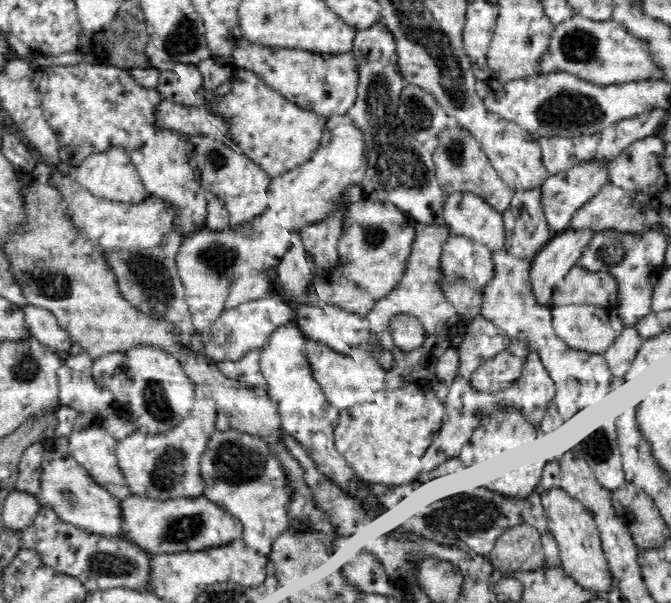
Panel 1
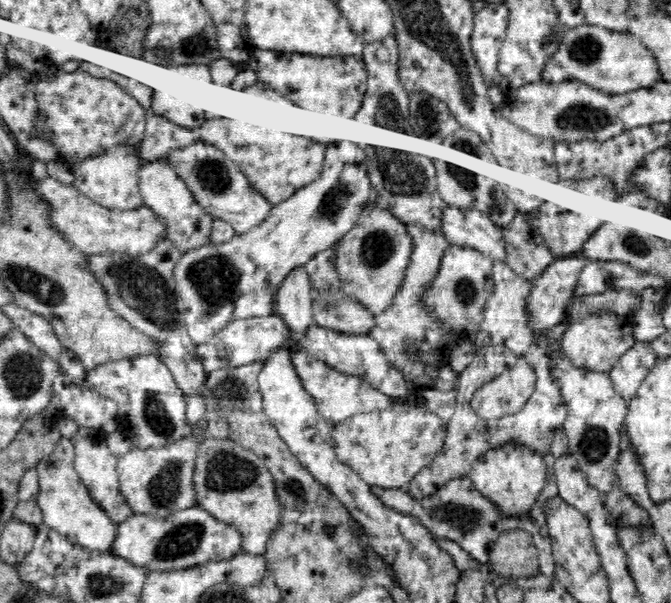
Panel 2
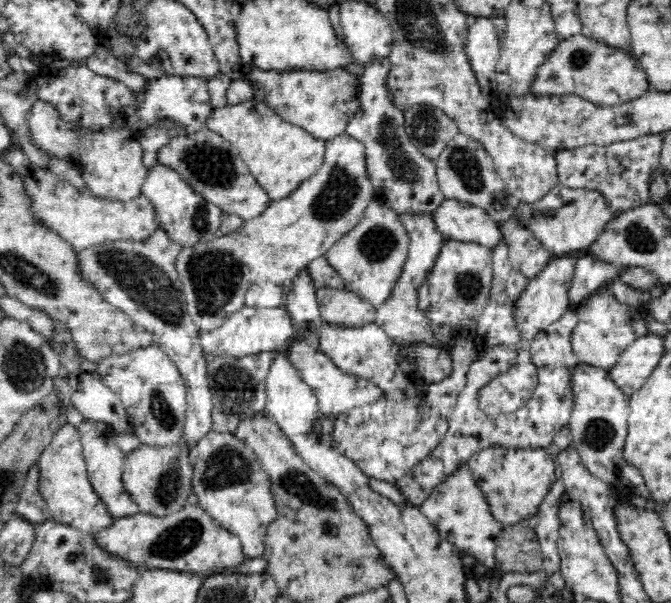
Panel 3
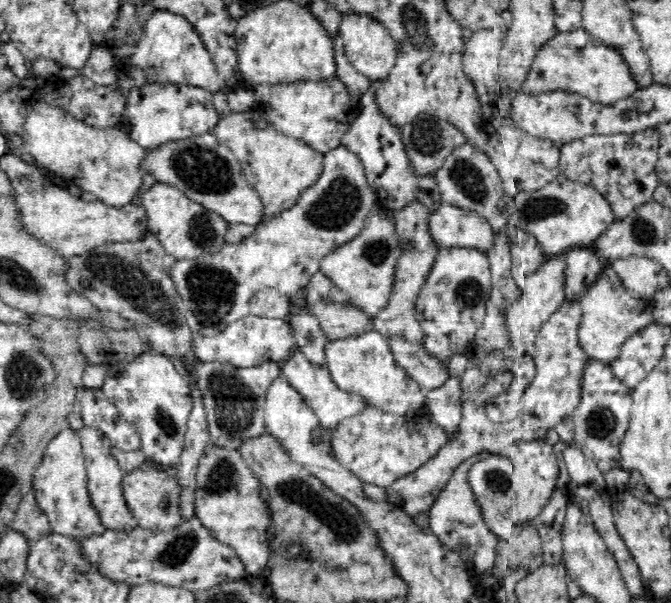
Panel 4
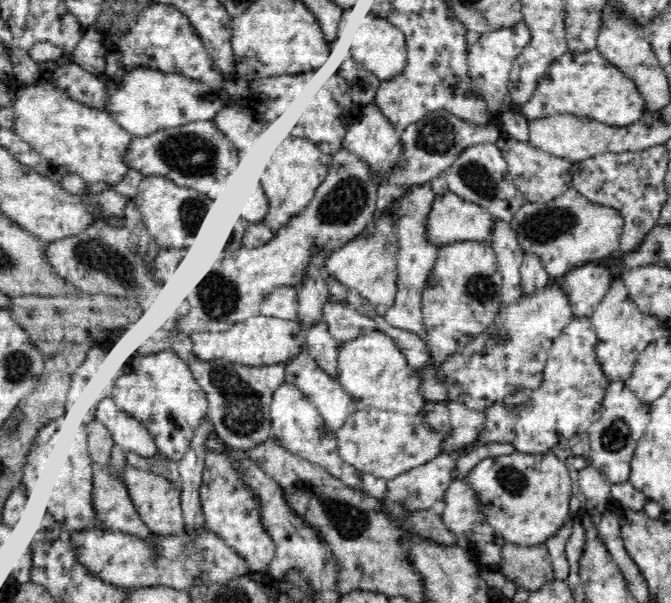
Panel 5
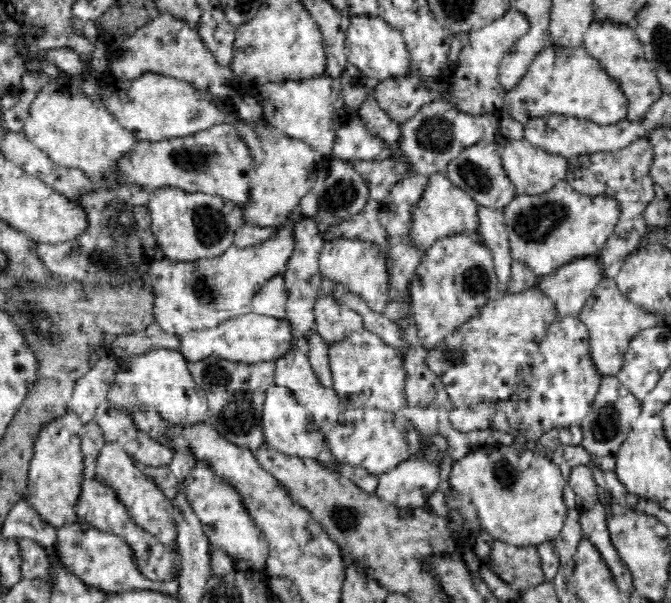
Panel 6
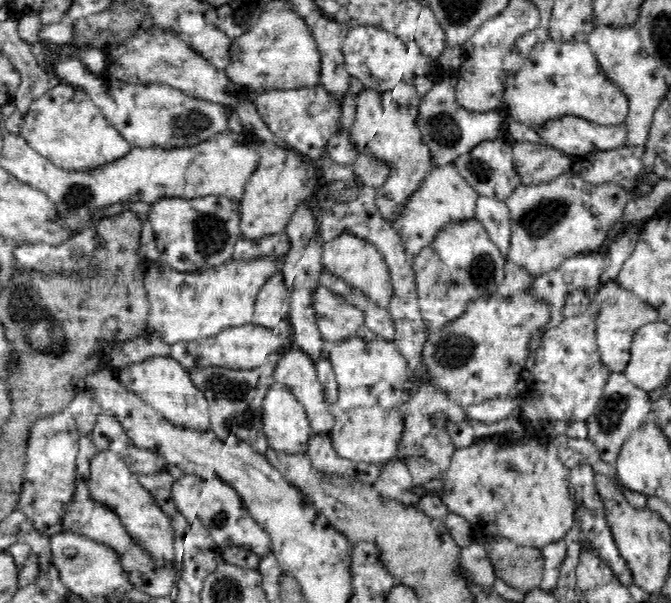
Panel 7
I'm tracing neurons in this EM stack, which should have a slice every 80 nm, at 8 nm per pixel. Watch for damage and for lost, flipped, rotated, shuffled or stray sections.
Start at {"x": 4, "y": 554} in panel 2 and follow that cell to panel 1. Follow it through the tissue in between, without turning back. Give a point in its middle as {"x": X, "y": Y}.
{"x": 21, "y": 509}

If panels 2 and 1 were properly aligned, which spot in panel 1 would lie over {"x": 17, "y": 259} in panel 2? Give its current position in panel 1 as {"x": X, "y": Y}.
{"x": 18, "y": 251}

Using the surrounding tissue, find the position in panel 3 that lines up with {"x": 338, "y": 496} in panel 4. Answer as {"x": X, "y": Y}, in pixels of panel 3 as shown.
{"x": 338, "y": 488}

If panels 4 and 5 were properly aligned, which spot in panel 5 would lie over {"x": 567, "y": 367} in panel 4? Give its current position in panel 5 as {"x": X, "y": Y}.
{"x": 579, "y": 383}

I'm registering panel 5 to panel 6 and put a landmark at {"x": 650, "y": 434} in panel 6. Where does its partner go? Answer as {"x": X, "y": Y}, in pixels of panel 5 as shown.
{"x": 662, "y": 442}

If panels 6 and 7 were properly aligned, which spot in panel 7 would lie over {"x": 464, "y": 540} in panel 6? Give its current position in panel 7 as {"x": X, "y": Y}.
{"x": 466, "y": 534}

